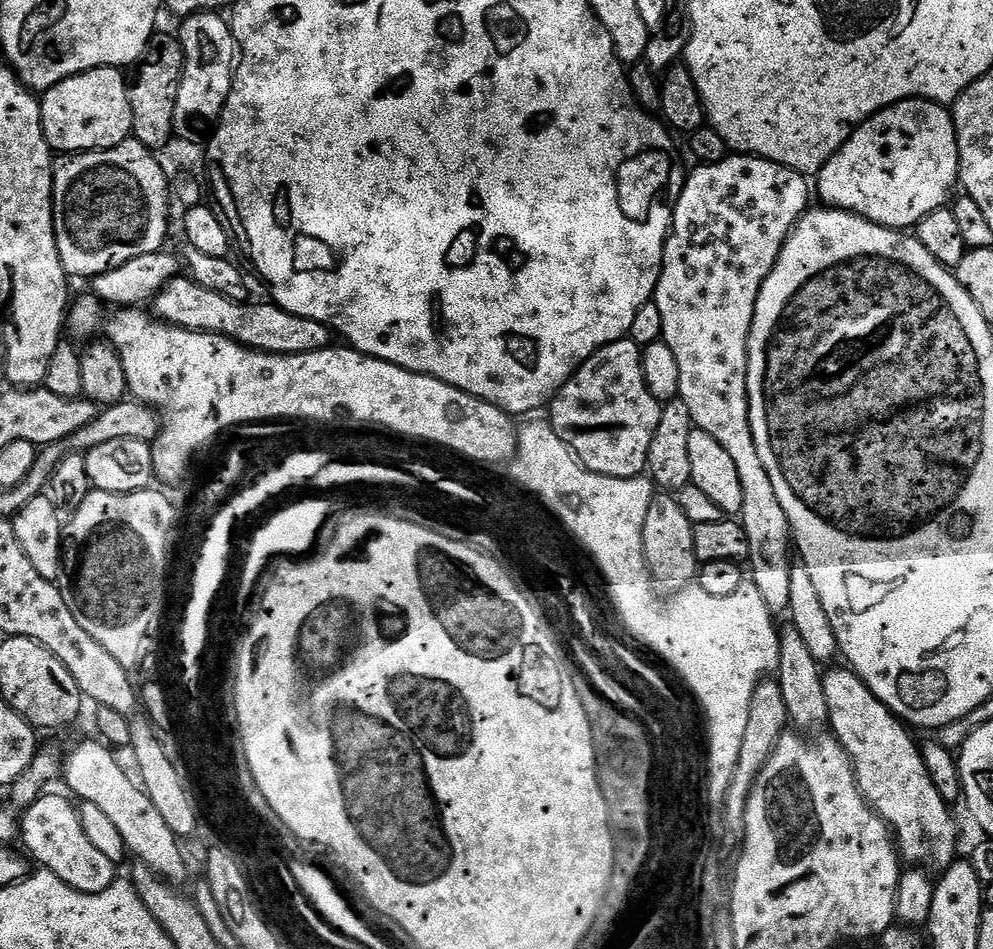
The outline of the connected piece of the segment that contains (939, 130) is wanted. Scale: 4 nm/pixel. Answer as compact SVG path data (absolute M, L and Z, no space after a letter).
M903 100L874 113L863 124L858 124L848 141L824 163L815 177L814 188L820 191L824 199L821 201L827 207L853 212L871 224L881 224L883 228L912 230L918 221L926 218L926 214L949 203L953 195L952 187L957 187L959 178L958 138L951 111L932 100Z

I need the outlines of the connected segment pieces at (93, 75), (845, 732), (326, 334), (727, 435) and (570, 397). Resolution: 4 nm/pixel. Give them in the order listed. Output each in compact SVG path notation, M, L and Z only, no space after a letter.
M95 68L66 78L43 93L40 113L48 145L60 154L100 152L103 148L118 146L132 136L126 76L118 68Z
M847 666L836 667L829 667L823 673L826 710L829 711L828 723L830 731L832 730L831 735L852 759L860 792L876 815L892 829L896 851L905 865L919 866L936 874L943 873L958 856L956 824L948 813L951 812L949 804L942 798L942 794L938 794L934 782L930 782L930 774L924 765L924 757L920 755L917 741L914 742L908 737L909 729L868 689L866 682L862 682L862 678L856 672Z
M180 274L158 293L150 305L150 312L157 320L173 324L175 328L225 336L228 340L243 344L245 348L279 356L321 352L333 343L333 333L322 322L314 322L310 318L290 314L275 302L252 303L222 298L222 294L198 286L187 275Z
M729 154L722 162L701 164L693 169L687 173L684 189L672 212L672 229L664 244L664 261L654 303L662 313L662 339L674 350L678 361L678 399L686 402L693 425L717 440L726 454L734 458L734 466L738 466L738 478L742 482L742 510L738 519L748 539L751 583L762 590L762 598L766 598L766 606L773 614L784 614L790 606L790 570L794 563L793 557L788 557L790 529L782 502L778 502L778 494L774 494L774 486L770 486L766 466L762 466L762 458L758 458L758 446L754 446L752 437L748 409L748 339L758 294L766 278L770 278L770 270L774 270L789 234L810 207L810 180L805 173L790 170L784 164L747 154Z
M631 338L615 340L599 348L560 388L553 398L550 411L552 429L566 442L583 467L594 474L629 480L641 475L648 467L650 442L654 442L654 430L658 430L661 401L650 394L646 378L642 374L642 348Z

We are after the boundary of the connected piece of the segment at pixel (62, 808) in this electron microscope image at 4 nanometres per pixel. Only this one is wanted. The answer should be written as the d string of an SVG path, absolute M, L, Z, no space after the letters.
M41 794L37 796L36 801L29 808L23 809L19 835L19 839L24 840L25 849L23 848L23 851L33 861L36 859L40 863L37 865L43 871L53 872L55 876L62 878L62 882L66 882L66 886L70 886L74 890L86 894L98 894L102 890L106 890L118 879L117 865L112 864L110 858L106 858L91 844L90 838L86 835L86 830L82 830L82 820L77 805L75 803L72 805L71 802L73 803L73 801L67 795L64 795L65 797L48 795Z

